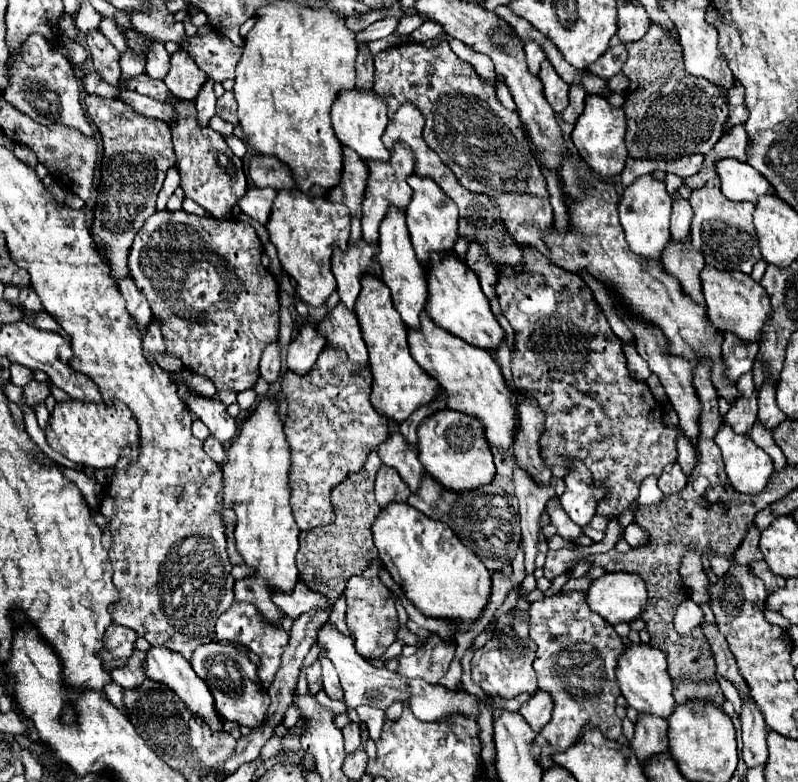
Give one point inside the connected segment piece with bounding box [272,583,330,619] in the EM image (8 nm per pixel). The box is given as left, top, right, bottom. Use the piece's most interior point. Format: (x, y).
(301, 600)

